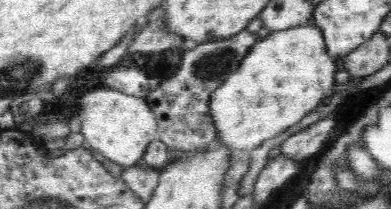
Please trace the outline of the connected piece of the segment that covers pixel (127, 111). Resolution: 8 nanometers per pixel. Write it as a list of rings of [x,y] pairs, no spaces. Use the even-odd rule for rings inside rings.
[[[110,87],[92,89],[81,97],[79,118],[87,147],[128,169],[140,165],[146,148],[156,139],[157,119],[145,98],[134,97]]]

